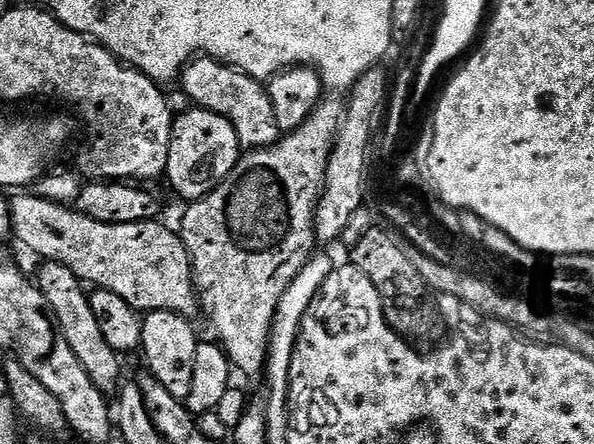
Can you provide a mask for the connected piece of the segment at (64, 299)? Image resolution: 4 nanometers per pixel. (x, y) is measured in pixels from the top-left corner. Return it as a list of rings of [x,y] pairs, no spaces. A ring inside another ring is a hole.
[[[43,262],[40,267],[37,285],[39,291],[45,296],[51,315],[54,316],[55,323],[59,326],[61,336],[65,336],[65,344],[73,348],[73,356],[81,360],[81,368],[89,372],[89,380],[97,384],[97,388],[103,395],[110,395],[110,390],[118,391],[121,386],[119,377],[123,374],[123,366],[119,363],[122,362],[121,355],[113,348],[109,348],[109,343],[105,341],[101,327],[97,325],[97,319],[93,316],[91,300],[84,282],[73,272],[69,272],[65,264]]]

